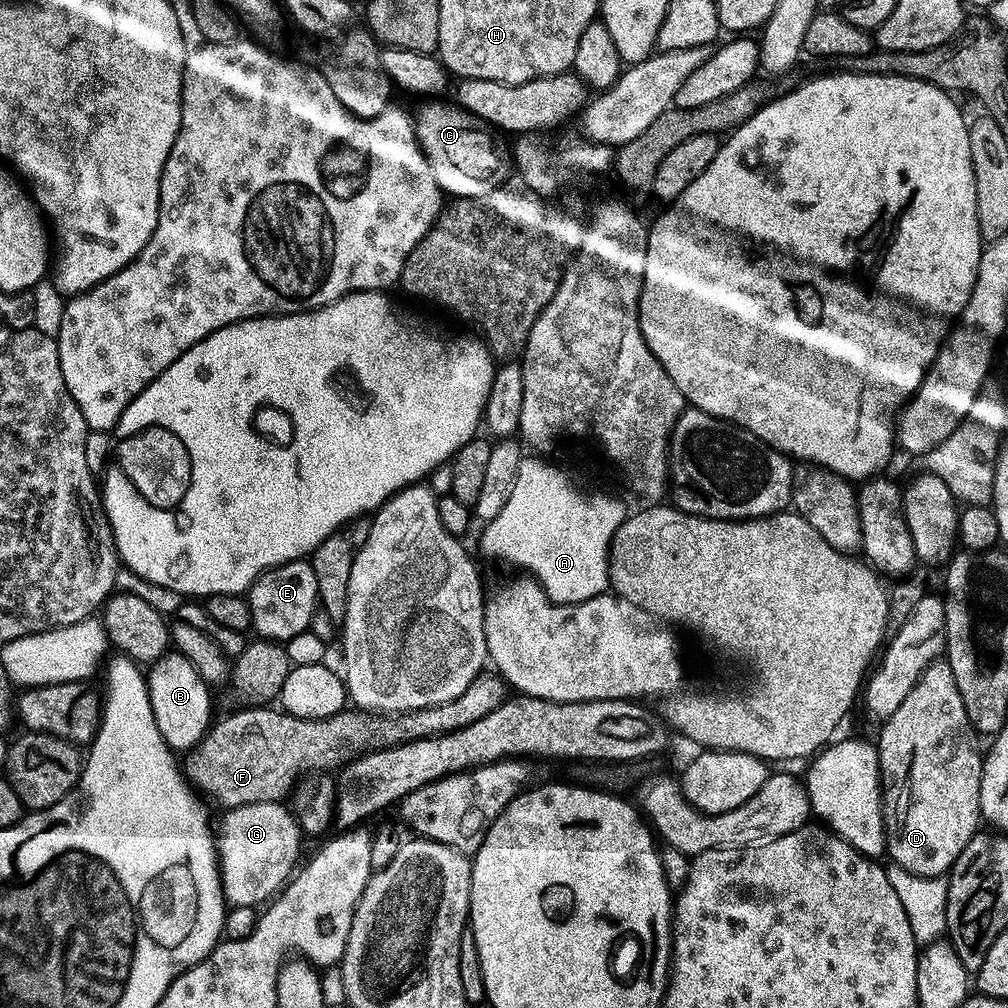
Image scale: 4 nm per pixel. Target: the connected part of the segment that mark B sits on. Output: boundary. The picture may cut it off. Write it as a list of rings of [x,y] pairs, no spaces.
[[[175,650],[169,651],[147,669],[146,683],[152,723],[160,731],[165,744],[176,754],[195,749],[214,720],[209,683],[199,676],[190,661]]]

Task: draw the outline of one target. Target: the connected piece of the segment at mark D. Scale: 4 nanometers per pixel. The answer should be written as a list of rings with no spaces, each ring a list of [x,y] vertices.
[[[941,658],[932,661],[930,667],[918,678],[914,690],[910,690],[910,694],[906,694],[902,706],[898,706],[898,710],[894,710],[894,714],[890,714],[890,718],[883,721],[881,728],[884,729],[880,732],[880,740],[878,739],[878,751],[880,753],[880,786],[884,801],[884,833],[888,836],[887,855],[889,857],[892,855],[890,860],[893,865],[905,868],[912,875],[943,877],[951,869],[952,863],[958,858],[958,854],[962,854],[962,850],[966,850],[968,843],[977,835],[978,829],[976,827],[982,824],[980,783],[982,782],[982,770],[984,769],[982,748],[980,752],[979,746],[976,745],[977,733],[966,714],[962,694],[958,694],[958,682],[954,682],[954,670],[950,670],[947,659]]]

